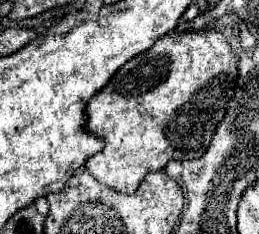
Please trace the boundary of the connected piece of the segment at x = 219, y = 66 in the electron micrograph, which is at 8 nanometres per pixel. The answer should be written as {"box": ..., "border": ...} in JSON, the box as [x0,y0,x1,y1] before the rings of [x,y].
{"box":[86,31,238,195],"border":[[[194,31],[194,33],[172,33],[172,35],[168,33],[168,35],[164,35],[162,39],[158,39],[158,41],[154,43],[154,47],[150,47],[148,51],[144,51],[144,53],[132,57],[124,67],[120,67],[120,69],[116,71],[116,75],[108,81],[108,85],[102,87],[100,93],[96,93],[96,95],[88,101],[88,105],[86,105],[86,131],[88,131],[90,135],[96,135],[98,139],[104,141],[104,151],[96,153],[94,157],[90,157],[90,159],[86,161],[86,171],[88,171],[94,179],[98,179],[100,183],[104,183],[106,187],[112,187],[114,191],[132,195],[132,193],[136,191],[136,187],[140,185],[140,181],[146,177],[146,173],[164,169],[166,163],[172,161],[172,159],[198,159],[198,157],[206,151],[206,147],[208,147],[208,143],[210,143],[210,137],[212,137],[212,133],[214,133],[214,127],[216,127],[216,125],[222,121],[222,117],[224,117],[224,107],[226,107],[228,97],[232,95],[232,89],[234,89],[234,83],[236,83],[236,61],[238,61],[238,57],[232,53],[228,41],[224,39],[224,35],[222,35],[220,31]]]}

